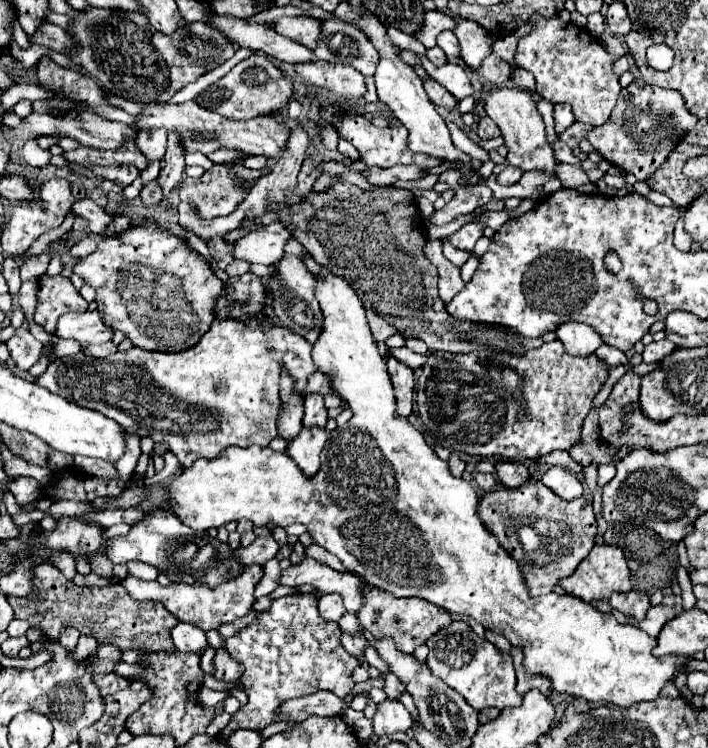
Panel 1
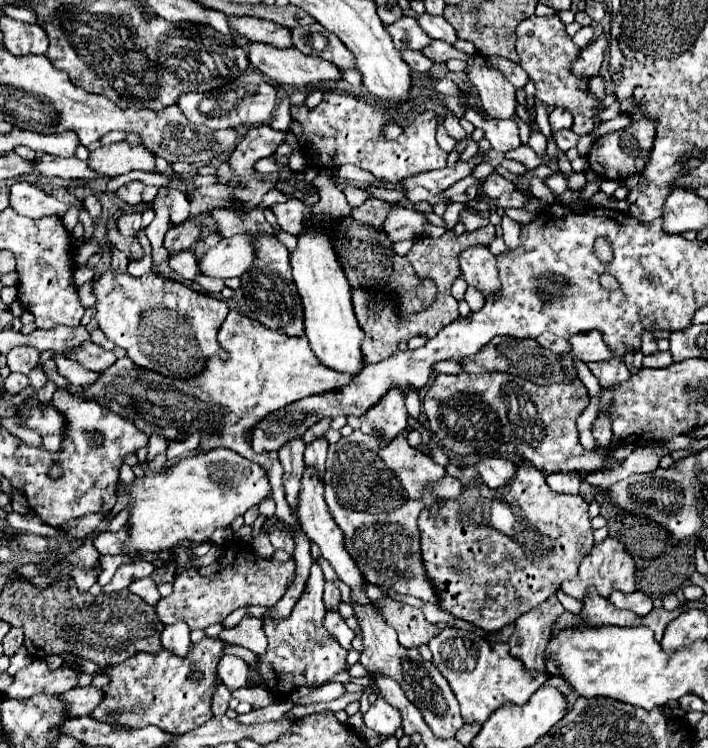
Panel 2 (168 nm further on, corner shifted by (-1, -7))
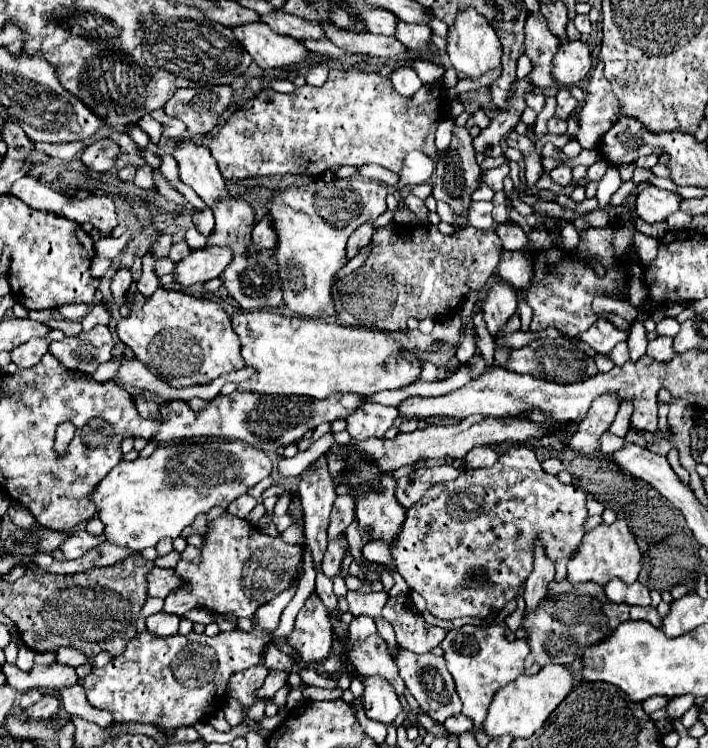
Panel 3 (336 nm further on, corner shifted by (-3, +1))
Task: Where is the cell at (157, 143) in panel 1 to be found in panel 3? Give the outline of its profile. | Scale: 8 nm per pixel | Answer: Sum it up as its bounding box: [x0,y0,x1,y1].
[81,137,121,173]

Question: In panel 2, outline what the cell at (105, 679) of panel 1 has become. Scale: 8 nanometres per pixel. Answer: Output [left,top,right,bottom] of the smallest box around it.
[59,685,103,717]

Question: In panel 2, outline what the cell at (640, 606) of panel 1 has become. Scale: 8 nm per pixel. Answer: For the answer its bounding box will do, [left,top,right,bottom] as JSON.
[609,591,653,617]

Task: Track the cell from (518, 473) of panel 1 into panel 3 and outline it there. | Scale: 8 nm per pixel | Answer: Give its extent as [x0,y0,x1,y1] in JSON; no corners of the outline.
[465,447,499,469]

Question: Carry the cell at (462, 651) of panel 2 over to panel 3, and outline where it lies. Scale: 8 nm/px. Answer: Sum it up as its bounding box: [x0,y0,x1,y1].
[441,625,541,727]

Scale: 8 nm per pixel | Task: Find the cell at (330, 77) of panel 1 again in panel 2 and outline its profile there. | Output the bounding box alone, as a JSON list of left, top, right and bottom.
[249,43,341,87]

